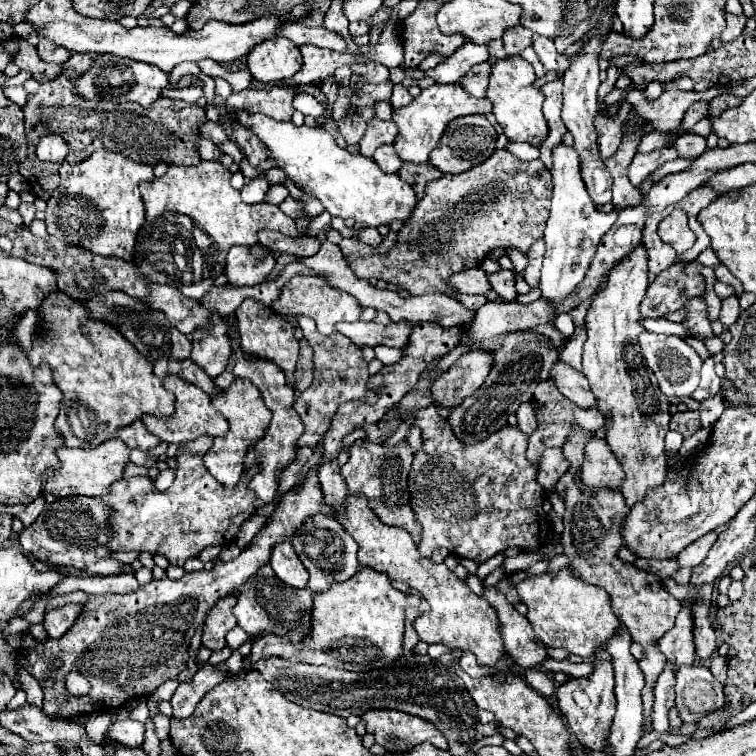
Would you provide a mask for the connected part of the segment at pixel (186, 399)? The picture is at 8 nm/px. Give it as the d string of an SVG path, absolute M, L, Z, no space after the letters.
M170 376L164 380L164 388L170 390L172 394L176 394L176 414L168 418L156 418L156 416L144 416L142 422L146 424L146 428L156 434L162 442L168 442L168 444L182 444L186 440L194 440L198 436L226 436L228 432L228 420L222 418L220 412L214 410L212 402L210 402L210 396L206 392L202 392L198 386L194 384L188 384L184 382L182 378L176 378L176 376Z

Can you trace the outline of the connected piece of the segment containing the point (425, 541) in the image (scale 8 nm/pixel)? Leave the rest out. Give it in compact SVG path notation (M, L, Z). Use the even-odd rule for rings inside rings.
M432 404L418 410L414 426L422 430L424 446L422 450L414 452L414 464L408 476L408 492L412 510L422 524L422 540L418 546L422 556L430 556L436 548L448 548L452 554L462 558L490 558L506 548L520 548L526 554L540 552L542 540L538 508L544 502L544 490L536 482L538 468L524 456L528 436L518 428L504 426L486 440L466 446L456 440L448 420L440 418Z

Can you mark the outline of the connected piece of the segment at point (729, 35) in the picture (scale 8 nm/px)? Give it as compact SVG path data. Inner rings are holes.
M726 14L726 16L728 16L728 28L726 28L726 30L722 32L722 36L720 36L722 44L728 44L728 42L736 40L736 38L742 34L744 26L746 26L746 16L742 16L742 18L732 16L732 14Z

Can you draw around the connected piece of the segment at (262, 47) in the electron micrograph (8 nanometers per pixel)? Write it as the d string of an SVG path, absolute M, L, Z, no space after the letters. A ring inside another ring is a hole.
M288 38L264 40L248 54L246 66L258 82L270 84L294 76L302 68L302 54Z

